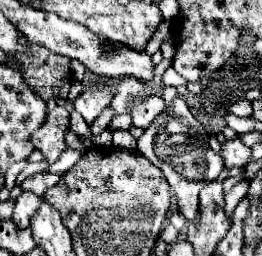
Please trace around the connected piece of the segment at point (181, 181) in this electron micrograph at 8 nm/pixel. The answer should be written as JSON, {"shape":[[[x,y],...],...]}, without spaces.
{"shape":[[[176,97],[172,101],[172,107],[164,109],[164,113],[160,113],[148,125],[148,129],[144,129],[142,137],[138,139],[138,151],[162,171],[176,195],[178,211],[182,213],[182,217],[190,223],[198,223],[198,193],[202,187],[206,187],[220,175],[220,171],[224,169],[224,161],[210,149],[206,129],[194,119],[184,99]]]}

